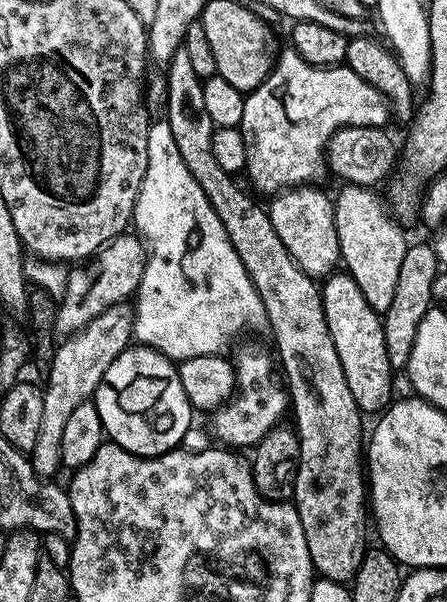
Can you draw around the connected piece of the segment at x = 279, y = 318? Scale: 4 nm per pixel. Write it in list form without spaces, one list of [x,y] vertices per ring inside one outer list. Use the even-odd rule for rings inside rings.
[[[183,48],[177,50],[164,70],[163,109],[165,114],[163,118],[169,123],[171,136],[175,136],[175,148],[179,148],[179,156],[183,156],[183,164],[187,164],[187,172],[195,176],[211,208],[215,208],[215,216],[223,220],[223,228],[227,228],[227,236],[235,252],[239,252],[239,260],[243,260],[243,268],[247,268],[247,276],[251,276],[251,284],[255,284],[255,292],[259,292],[259,300],[263,300],[268,329],[273,329],[273,342],[277,345],[275,354],[279,359],[280,369],[283,371],[283,381],[289,391],[291,418],[293,414],[291,422],[299,440],[299,468],[298,475],[295,476],[292,501],[296,505],[299,520],[303,524],[303,536],[307,536],[307,552],[313,561],[314,571],[320,577],[346,584],[352,583],[367,549],[367,543],[365,543],[367,470],[363,465],[363,434],[361,438],[363,412],[355,404],[355,396],[351,396],[351,388],[347,388],[347,376],[343,376],[343,364],[339,364],[339,352],[335,352],[335,344],[327,328],[321,286],[311,276],[307,276],[307,272],[303,272],[303,268],[299,268],[295,260],[291,260],[291,252],[283,248],[283,240],[279,240],[279,235],[275,232],[275,224],[271,224],[268,209],[262,203],[260,206],[256,202],[258,199],[252,193],[244,194],[240,184],[237,183],[238,179],[232,174],[223,172],[223,168],[215,160],[215,152],[211,152],[211,140],[215,127],[205,107],[203,80],[199,72],[195,72],[187,52]]]

